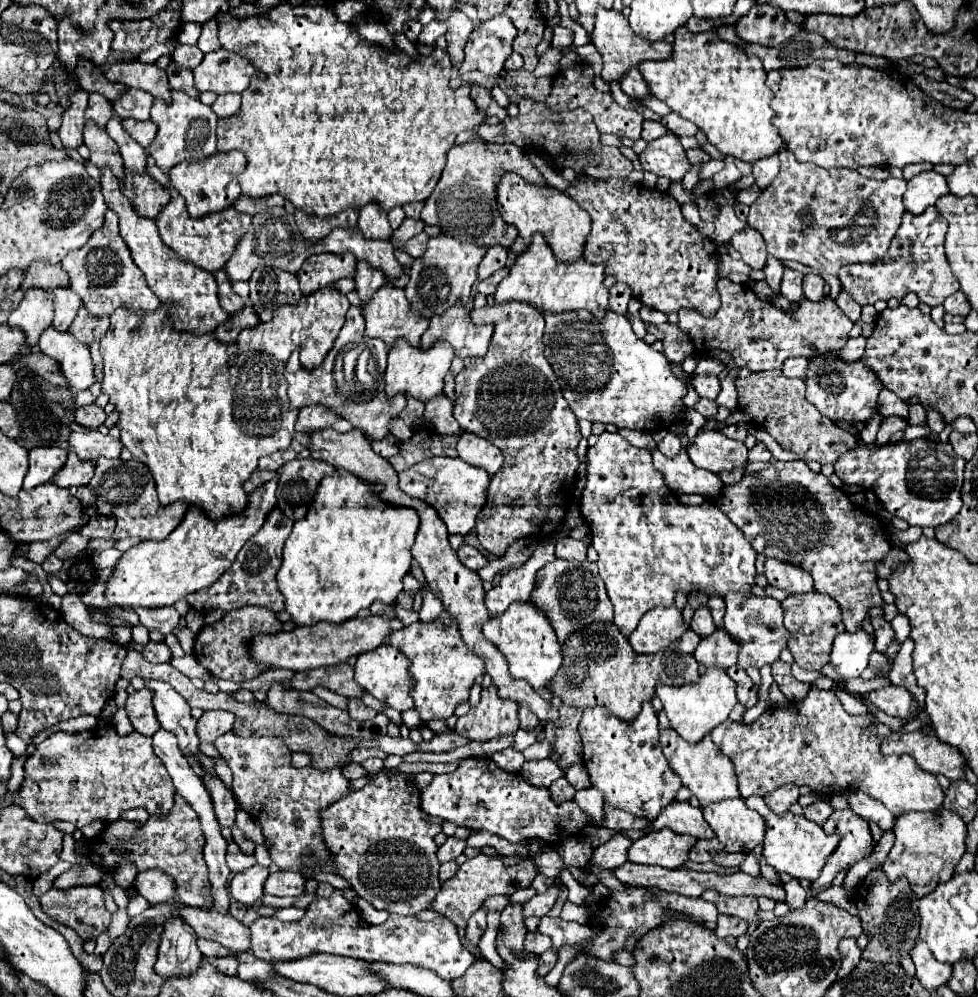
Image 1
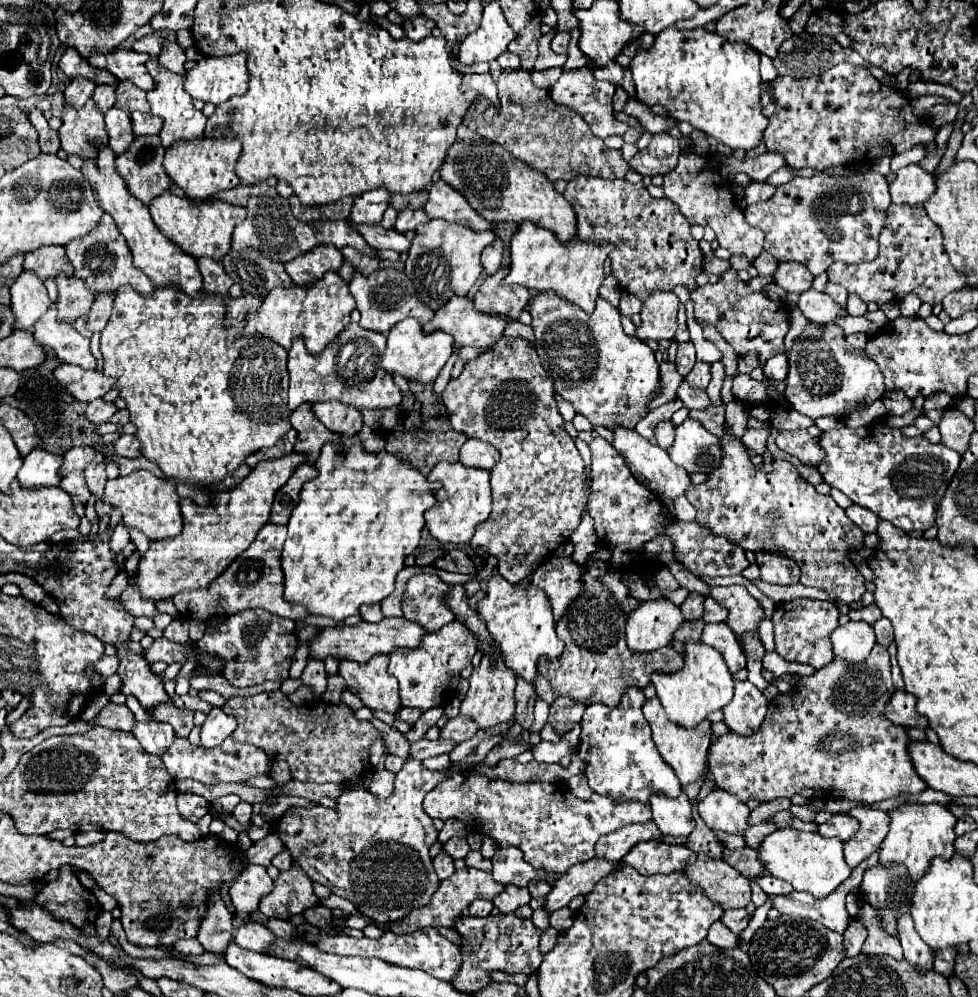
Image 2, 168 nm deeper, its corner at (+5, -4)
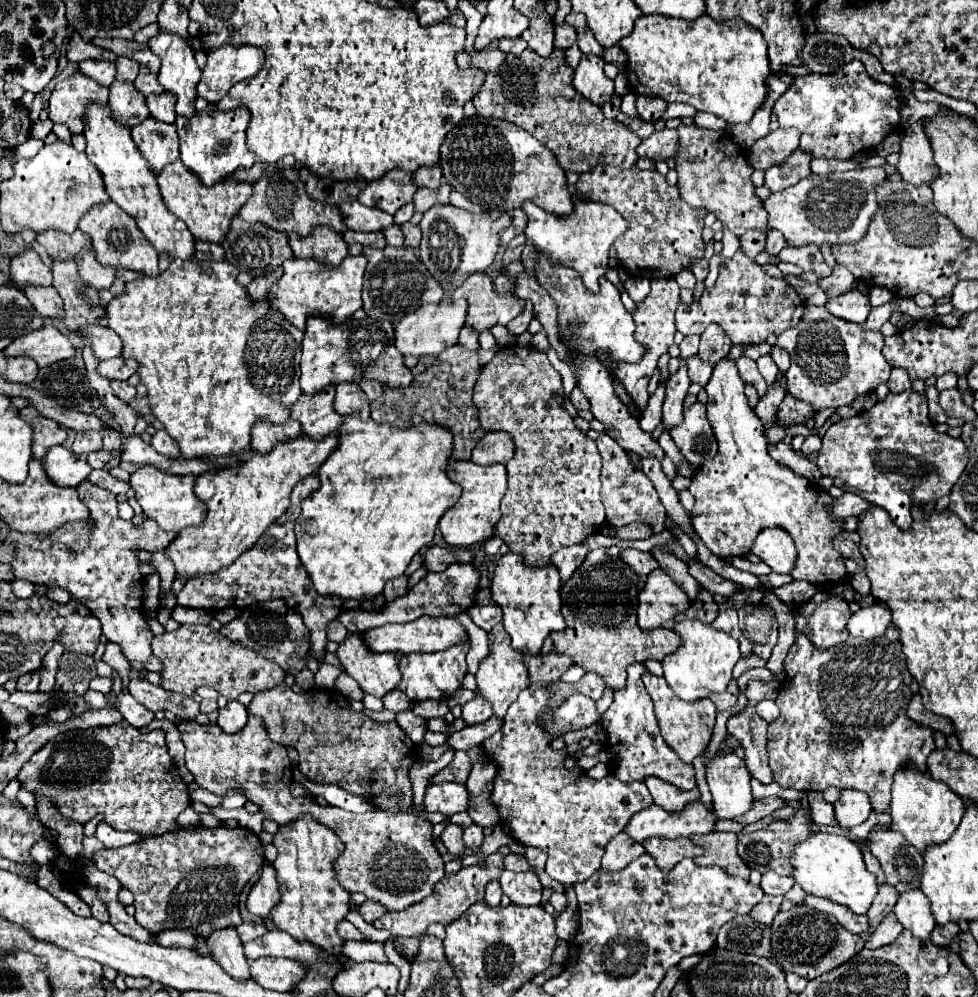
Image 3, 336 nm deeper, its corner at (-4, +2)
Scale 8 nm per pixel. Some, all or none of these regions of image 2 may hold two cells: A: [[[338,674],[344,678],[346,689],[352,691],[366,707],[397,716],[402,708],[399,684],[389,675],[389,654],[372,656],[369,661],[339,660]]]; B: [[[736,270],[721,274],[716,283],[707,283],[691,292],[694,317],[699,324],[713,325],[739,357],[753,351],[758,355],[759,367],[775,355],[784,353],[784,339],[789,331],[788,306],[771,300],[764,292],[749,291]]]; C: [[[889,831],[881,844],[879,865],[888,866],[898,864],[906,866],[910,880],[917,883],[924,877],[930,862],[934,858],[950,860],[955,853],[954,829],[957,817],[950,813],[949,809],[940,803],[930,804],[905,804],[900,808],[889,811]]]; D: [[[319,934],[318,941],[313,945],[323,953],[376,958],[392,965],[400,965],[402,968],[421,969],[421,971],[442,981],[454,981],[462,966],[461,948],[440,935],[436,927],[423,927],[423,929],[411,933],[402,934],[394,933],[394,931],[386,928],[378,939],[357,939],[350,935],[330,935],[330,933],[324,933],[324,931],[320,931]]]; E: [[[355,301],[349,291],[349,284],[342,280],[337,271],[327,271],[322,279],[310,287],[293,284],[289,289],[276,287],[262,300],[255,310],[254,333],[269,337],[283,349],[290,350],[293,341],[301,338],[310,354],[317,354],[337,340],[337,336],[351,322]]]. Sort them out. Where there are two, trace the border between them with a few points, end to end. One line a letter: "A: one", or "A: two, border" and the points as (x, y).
A: one
B: one
C: one
D: one
E: one

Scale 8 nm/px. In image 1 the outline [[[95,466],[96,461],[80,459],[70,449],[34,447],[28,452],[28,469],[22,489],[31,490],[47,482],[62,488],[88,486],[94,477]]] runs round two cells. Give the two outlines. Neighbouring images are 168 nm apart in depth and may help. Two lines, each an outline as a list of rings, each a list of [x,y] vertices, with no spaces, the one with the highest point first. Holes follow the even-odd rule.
[[[34,447],[28,452],[28,469],[23,488],[31,490],[36,485],[52,482],[53,476],[63,468],[68,459],[68,450],[61,447]]]
[[[68,450],[68,459],[62,469],[53,476],[52,483],[62,488],[74,488],[89,485],[95,474],[96,461],[77,457],[75,451]]]

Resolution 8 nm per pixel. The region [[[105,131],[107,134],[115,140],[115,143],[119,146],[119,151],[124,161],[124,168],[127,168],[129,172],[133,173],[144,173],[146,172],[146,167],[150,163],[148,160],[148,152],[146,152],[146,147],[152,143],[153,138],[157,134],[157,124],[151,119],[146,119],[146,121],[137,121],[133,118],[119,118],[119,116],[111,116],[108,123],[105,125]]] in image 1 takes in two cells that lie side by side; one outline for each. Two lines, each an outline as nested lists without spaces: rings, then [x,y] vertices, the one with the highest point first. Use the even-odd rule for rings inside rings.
[[[116,115],[111,116],[111,119],[109,119],[104,128],[107,134],[113,138],[119,146],[119,151],[124,161],[124,168],[127,168],[129,172],[133,173],[146,172],[146,167],[150,163],[148,160],[148,152],[146,152],[146,148],[142,147],[142,145],[124,129],[122,118]]]
[[[125,118],[122,120],[124,129],[133,136],[142,147],[146,148],[152,143],[153,138],[157,134],[157,124],[151,119],[146,119],[146,121],[137,121],[133,118]]]

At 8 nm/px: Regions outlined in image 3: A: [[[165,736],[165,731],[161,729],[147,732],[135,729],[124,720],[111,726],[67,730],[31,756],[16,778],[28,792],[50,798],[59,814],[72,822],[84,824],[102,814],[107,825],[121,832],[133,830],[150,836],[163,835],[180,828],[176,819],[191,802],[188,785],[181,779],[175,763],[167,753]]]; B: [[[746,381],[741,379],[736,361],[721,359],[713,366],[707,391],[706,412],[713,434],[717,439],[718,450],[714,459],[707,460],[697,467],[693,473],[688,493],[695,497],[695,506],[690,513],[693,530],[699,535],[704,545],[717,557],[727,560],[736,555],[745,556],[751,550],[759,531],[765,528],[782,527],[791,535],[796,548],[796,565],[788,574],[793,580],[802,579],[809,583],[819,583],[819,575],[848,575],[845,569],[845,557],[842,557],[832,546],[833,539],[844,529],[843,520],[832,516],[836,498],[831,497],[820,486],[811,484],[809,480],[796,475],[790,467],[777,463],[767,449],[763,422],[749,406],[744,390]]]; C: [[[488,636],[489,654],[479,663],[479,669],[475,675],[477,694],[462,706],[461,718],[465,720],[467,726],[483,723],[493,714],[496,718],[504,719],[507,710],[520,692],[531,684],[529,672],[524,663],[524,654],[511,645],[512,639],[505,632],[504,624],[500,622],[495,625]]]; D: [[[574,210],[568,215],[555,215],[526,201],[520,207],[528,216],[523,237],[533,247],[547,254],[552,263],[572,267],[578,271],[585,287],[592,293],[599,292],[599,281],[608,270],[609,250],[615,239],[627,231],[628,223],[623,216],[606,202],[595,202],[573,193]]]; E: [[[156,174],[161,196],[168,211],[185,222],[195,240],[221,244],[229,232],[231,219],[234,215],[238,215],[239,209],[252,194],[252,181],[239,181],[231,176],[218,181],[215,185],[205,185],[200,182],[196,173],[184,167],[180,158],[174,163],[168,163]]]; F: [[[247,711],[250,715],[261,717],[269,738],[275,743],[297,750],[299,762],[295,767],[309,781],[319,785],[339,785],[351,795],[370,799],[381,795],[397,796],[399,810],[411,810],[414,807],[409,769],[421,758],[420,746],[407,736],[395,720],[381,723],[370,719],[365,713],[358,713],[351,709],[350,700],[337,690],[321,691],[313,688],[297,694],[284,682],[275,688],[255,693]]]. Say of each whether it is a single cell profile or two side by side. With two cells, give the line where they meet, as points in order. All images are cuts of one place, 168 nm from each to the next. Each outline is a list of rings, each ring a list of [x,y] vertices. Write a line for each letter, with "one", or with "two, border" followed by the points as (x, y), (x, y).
A: one
B: one
C: two, border (477, 692), (490, 703), (491, 710), (494, 713)
D: one
E: one
F: one

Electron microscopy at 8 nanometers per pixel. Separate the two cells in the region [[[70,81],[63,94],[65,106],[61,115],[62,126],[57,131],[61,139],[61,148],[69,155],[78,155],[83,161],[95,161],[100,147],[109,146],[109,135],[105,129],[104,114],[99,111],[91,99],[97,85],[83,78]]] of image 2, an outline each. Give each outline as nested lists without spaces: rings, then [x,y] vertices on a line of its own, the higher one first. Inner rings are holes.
[[[83,78],[72,79],[70,81],[63,94],[64,102],[65,105],[78,110],[90,100],[97,85]]]
[[[91,98],[78,110],[65,105],[61,120],[62,126],[57,133],[61,148],[69,155],[78,155],[83,161],[95,161],[100,147],[109,146],[104,114]]]

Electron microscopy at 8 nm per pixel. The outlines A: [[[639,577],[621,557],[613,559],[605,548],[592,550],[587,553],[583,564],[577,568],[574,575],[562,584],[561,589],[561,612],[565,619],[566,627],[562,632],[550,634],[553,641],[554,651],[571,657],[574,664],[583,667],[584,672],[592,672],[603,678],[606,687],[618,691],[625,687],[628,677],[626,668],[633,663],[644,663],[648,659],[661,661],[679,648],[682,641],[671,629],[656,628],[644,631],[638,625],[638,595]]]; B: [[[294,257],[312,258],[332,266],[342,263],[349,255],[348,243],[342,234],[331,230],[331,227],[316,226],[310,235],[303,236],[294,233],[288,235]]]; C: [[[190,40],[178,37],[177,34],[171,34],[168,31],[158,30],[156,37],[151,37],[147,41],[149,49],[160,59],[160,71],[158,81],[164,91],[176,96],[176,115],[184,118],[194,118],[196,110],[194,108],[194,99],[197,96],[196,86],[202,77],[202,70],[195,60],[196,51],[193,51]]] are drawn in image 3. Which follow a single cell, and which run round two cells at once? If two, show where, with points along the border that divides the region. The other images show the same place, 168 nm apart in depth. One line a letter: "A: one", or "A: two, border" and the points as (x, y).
A: one
B: one
C: one

